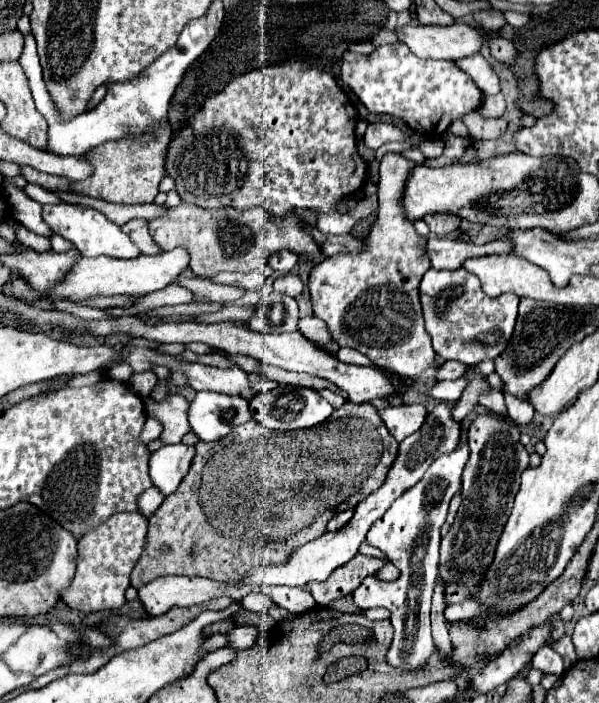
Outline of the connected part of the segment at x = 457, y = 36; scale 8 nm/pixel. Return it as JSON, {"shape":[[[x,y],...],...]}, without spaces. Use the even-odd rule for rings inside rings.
{"shape":[[[454,23],[450,27],[438,25],[404,25],[394,31],[416,57],[422,59],[464,59],[480,51],[480,45],[498,31],[476,31],[468,25]]]}

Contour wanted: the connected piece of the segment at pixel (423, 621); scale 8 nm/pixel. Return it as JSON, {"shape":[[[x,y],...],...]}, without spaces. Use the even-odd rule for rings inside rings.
{"shape":[[[460,443],[452,453],[438,457],[428,467],[424,477],[412,489],[404,491],[368,531],[366,541],[388,555],[388,559],[400,569],[400,577],[398,581],[385,582],[375,576],[368,576],[352,593],[352,597],[360,609],[386,607],[392,613],[392,625],[396,631],[396,637],[388,651],[388,663],[392,667],[416,669],[426,663],[432,653],[434,641],[430,633],[430,601],[438,577],[440,527],[446,521],[450,499],[460,489],[460,473],[464,471],[468,457],[470,453],[466,443]]]}

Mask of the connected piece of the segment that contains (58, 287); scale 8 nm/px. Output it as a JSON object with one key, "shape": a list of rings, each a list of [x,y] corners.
{"shape":[[[174,249],[166,251],[160,255],[140,255],[136,259],[114,259],[114,257],[80,257],[70,271],[48,291],[40,293],[28,285],[20,275],[10,281],[12,297],[24,301],[24,303],[34,303],[34,301],[84,301],[84,299],[94,299],[94,297],[112,297],[112,295],[148,295],[158,289],[164,289],[170,285],[186,267],[188,267],[188,253],[184,249]]]}

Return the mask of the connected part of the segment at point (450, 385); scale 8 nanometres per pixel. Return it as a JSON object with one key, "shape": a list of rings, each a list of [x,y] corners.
{"shape":[[[464,377],[454,381],[440,381],[436,382],[427,394],[434,399],[456,402],[467,384],[468,382]]]}

